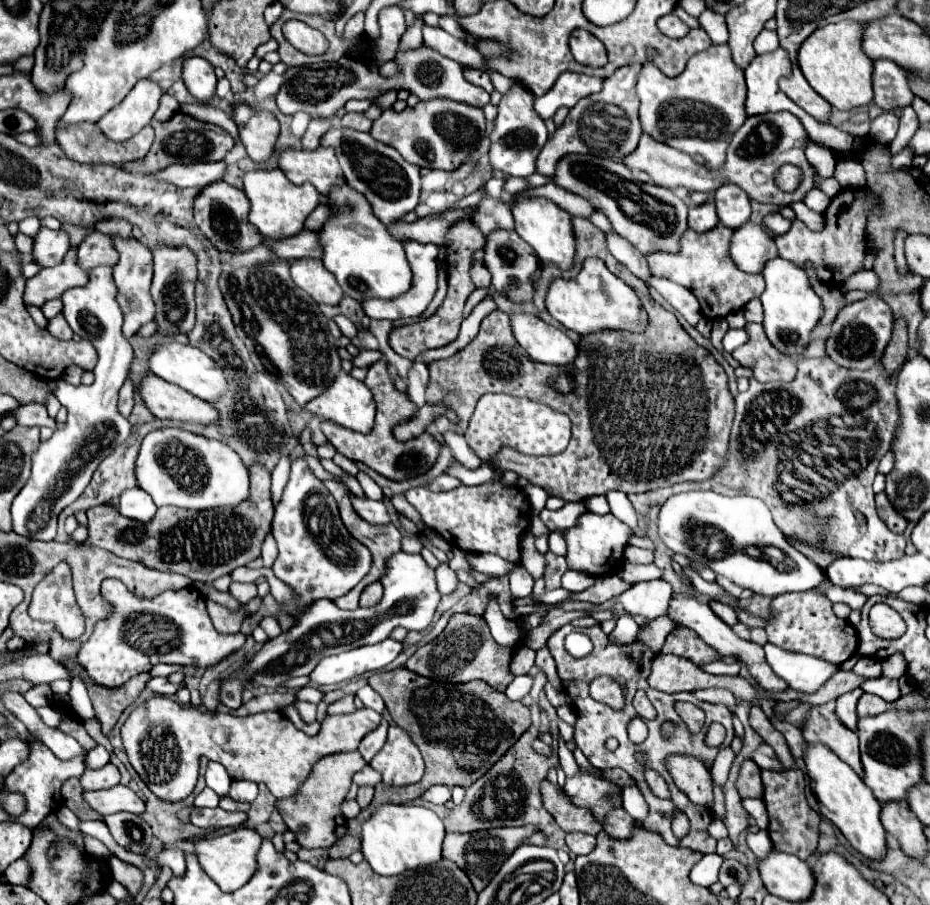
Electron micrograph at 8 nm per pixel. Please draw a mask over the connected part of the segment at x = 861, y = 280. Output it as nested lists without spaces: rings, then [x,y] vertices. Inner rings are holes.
[[[863,270],[851,276],[847,284],[843,284],[839,290],[845,294],[849,290],[865,290],[865,292],[875,292],[875,284],[879,284],[879,276],[875,276],[873,270]]]

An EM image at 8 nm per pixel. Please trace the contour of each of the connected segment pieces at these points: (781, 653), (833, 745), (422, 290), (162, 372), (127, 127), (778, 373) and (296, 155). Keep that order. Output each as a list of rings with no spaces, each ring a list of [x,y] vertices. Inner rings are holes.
[[[765,644],[763,646],[767,662],[771,668],[797,692],[811,694],[819,690],[835,672],[839,670],[851,670],[851,660],[847,660],[843,666],[835,668],[835,664],[827,664],[825,660],[819,660],[817,656],[809,654],[797,654],[787,652],[779,646]]]
[[[827,702],[811,710],[811,718],[803,728],[803,736],[809,744],[823,744],[831,748],[831,752],[835,752],[863,778],[863,766],[859,760],[859,738],[835,716],[835,702]]]
[[[405,242],[405,254],[413,270],[413,286],[407,294],[403,294],[397,300],[365,300],[363,310],[369,318],[379,318],[379,320],[399,320],[399,318],[417,318],[425,312],[429,302],[433,300],[437,292],[437,258],[438,246],[435,244],[419,244],[419,242]]]
[[[167,342],[167,344],[157,346],[157,350],[149,358],[149,368],[159,378],[163,378],[171,384],[177,384],[183,390],[187,390],[187,392],[191,392],[191,394],[195,394],[207,402],[219,400],[219,396],[223,396],[223,392],[227,392],[227,388],[229,388],[227,370],[219,368],[219,364],[215,364],[215,360],[211,360],[205,352],[201,352],[199,348],[193,348],[189,344]]]
[[[139,80],[135,88],[123,98],[121,104],[117,104],[113,110],[109,110],[97,124],[101,132],[113,140],[123,142],[135,136],[143,126],[147,126],[159,106],[161,98],[159,84],[151,80]]]
[[[747,322],[745,330],[749,334],[749,340],[733,352],[733,358],[739,360],[741,366],[751,368],[753,376],[759,382],[791,382],[797,374],[795,360],[771,348],[771,342],[767,340],[761,324]]]
[[[317,148],[313,152],[305,150],[283,150],[279,154],[279,168],[293,184],[311,182],[319,194],[331,194],[331,188],[343,186],[343,172],[331,148]]]

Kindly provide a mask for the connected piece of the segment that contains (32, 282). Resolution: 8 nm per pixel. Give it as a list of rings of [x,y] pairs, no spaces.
[[[75,248],[65,256],[65,260],[53,268],[41,268],[33,278],[27,280],[25,284],[25,304],[33,306],[43,306],[47,300],[61,298],[63,292],[69,288],[85,286],[89,280],[89,274],[75,264]]]

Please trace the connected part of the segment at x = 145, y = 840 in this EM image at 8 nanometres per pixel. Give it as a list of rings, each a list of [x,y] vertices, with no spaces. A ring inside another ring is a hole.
[[[119,812],[119,814],[105,816],[103,820],[109,826],[109,830],[119,846],[123,846],[131,852],[137,852],[137,854],[145,854],[147,846],[151,844],[153,832],[151,832],[151,826],[141,816],[135,816],[129,812]]]

